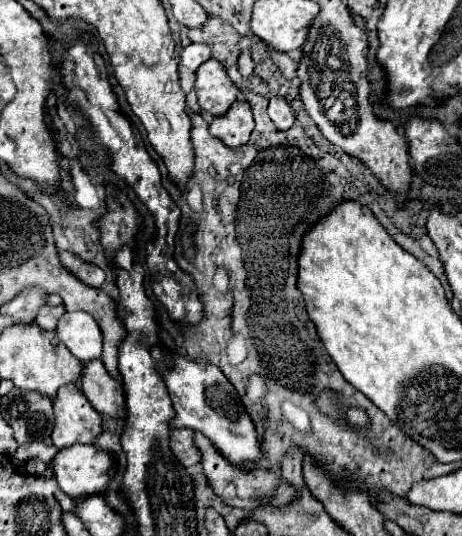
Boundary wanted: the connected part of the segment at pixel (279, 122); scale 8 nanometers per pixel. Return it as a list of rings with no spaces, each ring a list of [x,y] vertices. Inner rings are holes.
[[[272,96],[270,104],[268,104],[268,114],[272,118],[272,122],[276,124],[276,128],[280,130],[288,130],[294,124],[294,112],[290,108],[290,104],[282,98],[282,96]]]

